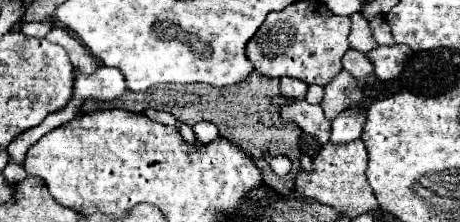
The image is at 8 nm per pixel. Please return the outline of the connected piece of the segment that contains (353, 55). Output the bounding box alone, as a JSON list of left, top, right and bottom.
[342,50,374,86]

